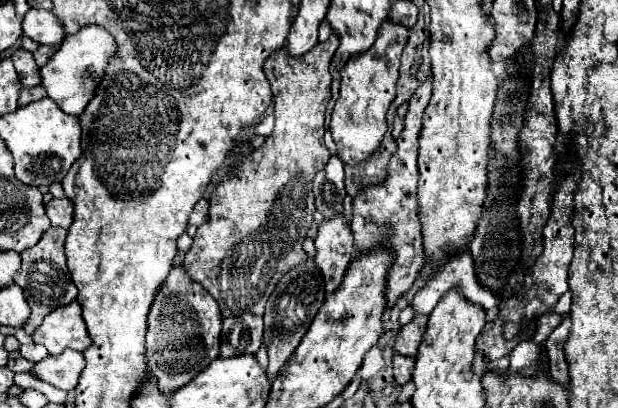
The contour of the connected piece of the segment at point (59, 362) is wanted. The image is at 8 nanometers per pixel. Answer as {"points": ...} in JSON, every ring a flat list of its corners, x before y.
{"points":[[63,352,59,356,47,356,35,364,37,376,61,390,73,390,77,380,85,368,85,360,81,352]]}

